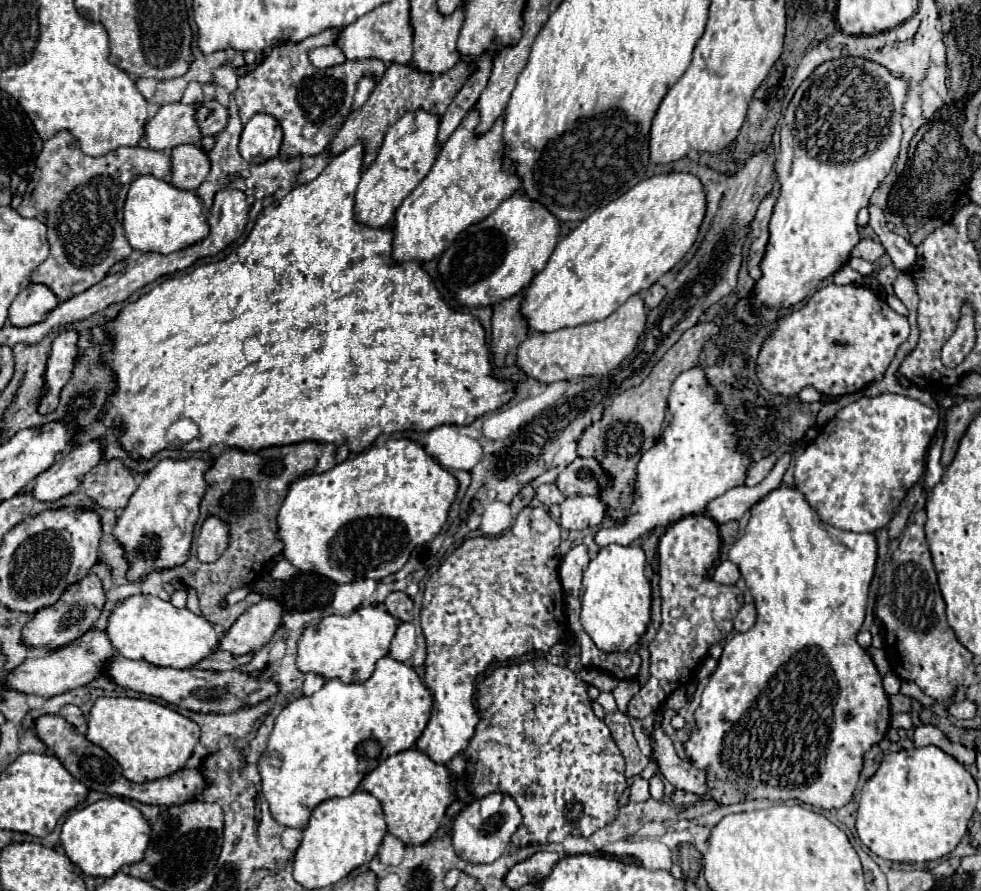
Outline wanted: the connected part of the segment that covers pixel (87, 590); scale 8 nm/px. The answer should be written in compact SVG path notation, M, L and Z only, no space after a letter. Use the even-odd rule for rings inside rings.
M90 572L88 576L84 576L84 580L80 580L80 584L72 584L72 588L68 588L68 592L64 592L64 596L60 596L54 606L42 608L34 614L34 618L24 626L24 642L34 648L48 646L52 650L66 646L94 626L94 622L102 614L104 602L106 594L102 588L102 580L94 572Z

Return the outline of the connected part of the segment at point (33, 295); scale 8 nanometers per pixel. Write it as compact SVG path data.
M28 284L20 296L10 306L10 324L14 326L32 326L46 318L48 312L52 312L58 306L58 298L54 292L44 284Z

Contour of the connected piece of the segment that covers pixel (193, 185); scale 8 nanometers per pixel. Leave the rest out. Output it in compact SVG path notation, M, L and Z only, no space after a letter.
M194 144L172 150L172 184L180 190L196 190L210 172L208 154Z

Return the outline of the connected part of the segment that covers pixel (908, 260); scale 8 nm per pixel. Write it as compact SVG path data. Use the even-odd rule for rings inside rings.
M890 230L878 234L882 246L886 248L886 254L892 258L894 266L900 270L908 270L916 262L916 246L910 244L910 240L896 235Z

